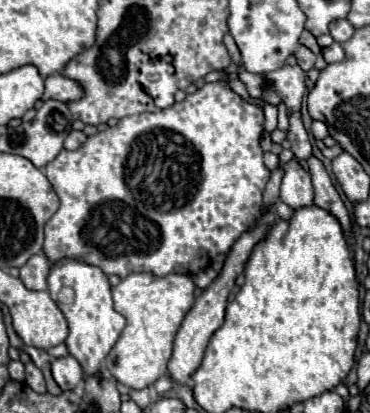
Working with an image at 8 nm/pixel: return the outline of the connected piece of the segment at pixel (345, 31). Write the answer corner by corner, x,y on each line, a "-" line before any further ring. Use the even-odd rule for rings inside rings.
338,19
338,21
330,23
330,35
336,43
348,41
352,37
352,33
354,33
354,27
346,19

